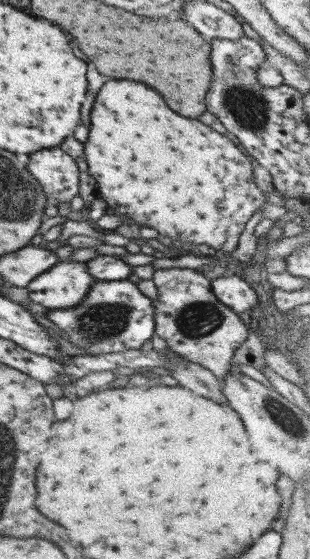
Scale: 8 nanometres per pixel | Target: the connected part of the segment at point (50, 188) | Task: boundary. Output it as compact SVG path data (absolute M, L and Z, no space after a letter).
M59 146L29 154L26 168L57 207L79 195L79 168L75 160Z

